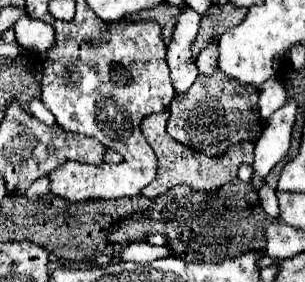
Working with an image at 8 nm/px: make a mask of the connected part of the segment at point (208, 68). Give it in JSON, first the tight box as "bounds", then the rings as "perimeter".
{"bounds":[196,42,218,74],"perimeter":[[[210,42],[200,52],[200,60],[196,64],[200,68],[200,74],[214,74],[218,70],[218,44]]]}

